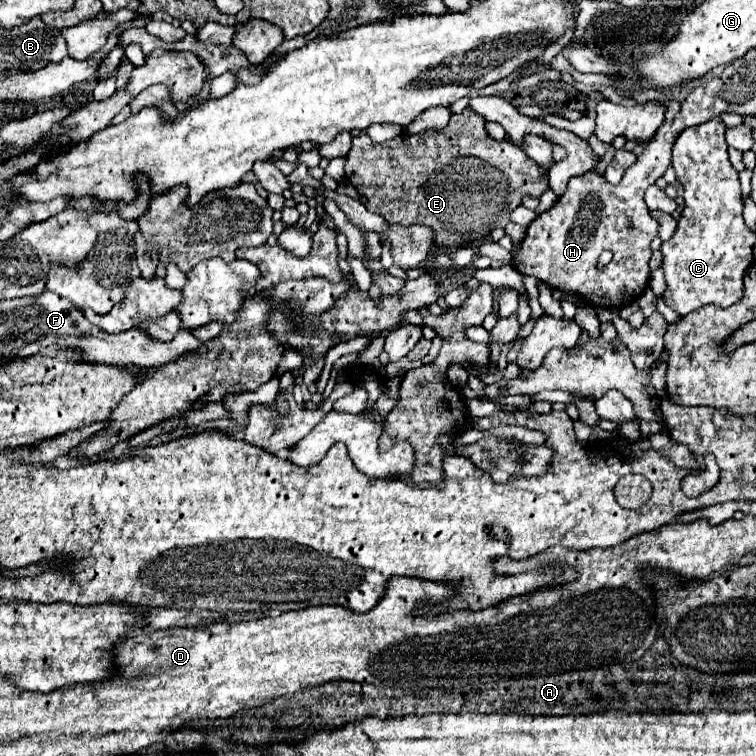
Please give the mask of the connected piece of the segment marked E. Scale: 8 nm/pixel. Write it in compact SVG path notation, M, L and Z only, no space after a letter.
M470 107L462 115L452 115L442 131L424 131L418 135L402 133L384 143L374 143L366 133L360 133L352 139L352 147L346 155L346 179L360 195L366 195L368 211L382 215L386 223L400 223L402 227L418 223L428 225L436 233L438 245L452 247L462 241L488 237L496 227L506 227L510 213L520 205L522 195L540 197L548 187L540 167L508 139L492 139L486 131L486 121Z

